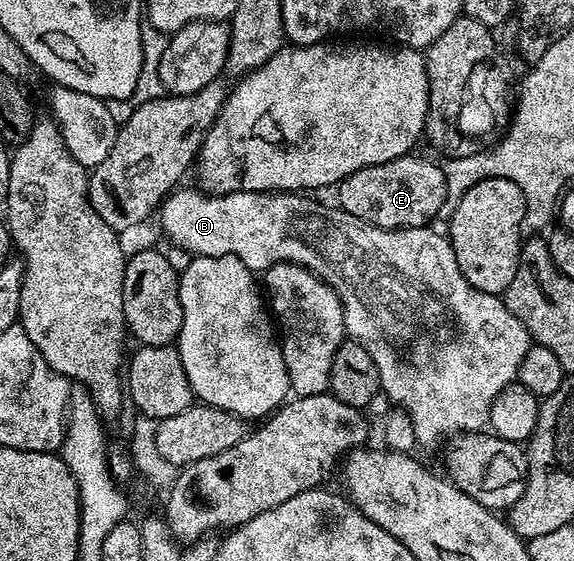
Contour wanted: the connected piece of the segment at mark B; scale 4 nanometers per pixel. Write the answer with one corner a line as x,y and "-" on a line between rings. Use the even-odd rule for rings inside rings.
179,187
175,189
174,192
171,193
170,196
167,197
160,206
160,217
162,213
162,229
167,233
168,236
170,236
170,240
168,241
171,246
178,246
186,250
187,253
193,255
194,257
235,257
236,259
240,259
240,263
244,263
252,271
265,271
272,268
274,264
288,263
302,265
304,268
309,269
311,273
314,273
315,276
319,277
322,281
326,281
327,284
329,284
331,288
334,289
336,295
339,297
340,303
342,304
343,323
345,325
345,332
348,334
349,340
358,341
360,343
360,347
364,347
364,351
368,351
368,355
372,355
372,363
376,363
376,371
378,372
378,384
380,386
381,392
384,394
384,397
386,393
387,399
390,401
395,401
393,404
397,406
399,410
402,410
407,414
407,416
410,417
411,425
415,428
415,439
421,448
424,447
426,449
434,449
438,444
439,448
443,442
459,433
477,433
479,431
485,430
490,423
490,408
492,407
492,399
494,399
496,395
500,393
500,391
504,391
504,387
515,384
520,363
524,359
526,352
530,350
532,338
530,336
530,332
528,332
526,329
526,325
524,323
520,323
520,319
516,319
516,315
512,315
512,311
508,311
505,300
503,300
501,296
492,293
485,293
484,291
476,291
476,287
472,287
468,283
468,279
464,279
464,275
456,263
456,255
450,246
449,236
447,236
445,232
437,233
437,231
434,230
434,227
391,229
389,227
383,227
380,225
370,225
364,219
357,218
356,215
350,214
344,209
335,207
334,205
333,207
330,205
321,205
320,202
309,201
309,199
306,197
309,196
299,195
294,191
238,192
211,196
209,193
203,192
202,189
198,187
193,187
193,189
185,189
185,187

